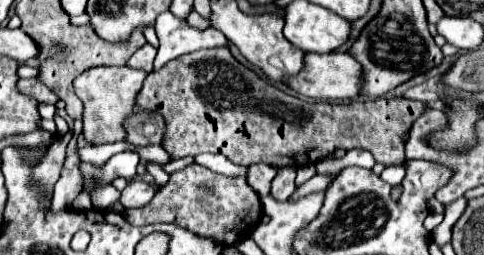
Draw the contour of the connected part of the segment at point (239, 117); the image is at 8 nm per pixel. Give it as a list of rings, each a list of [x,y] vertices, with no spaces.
[[[228,48],[196,50],[190,54],[182,54],[182,58],[170,60],[166,66],[162,66],[162,70],[154,70],[152,74],[148,74],[148,78],[144,80],[144,88],[136,98],[136,104],[142,108],[160,110],[168,128],[162,146],[166,152],[172,154],[174,160],[202,152],[214,152],[224,154],[230,162],[238,166],[264,162],[278,168],[320,162],[336,148],[344,150],[364,148],[374,154],[376,162],[382,162],[386,166],[400,164],[404,162],[402,136],[410,130],[414,120],[426,110],[422,102],[408,98],[376,98],[376,100],[358,100],[350,104],[324,104],[324,102],[314,104],[308,100],[300,100],[266,84],[250,68],[242,66],[230,54]]]

